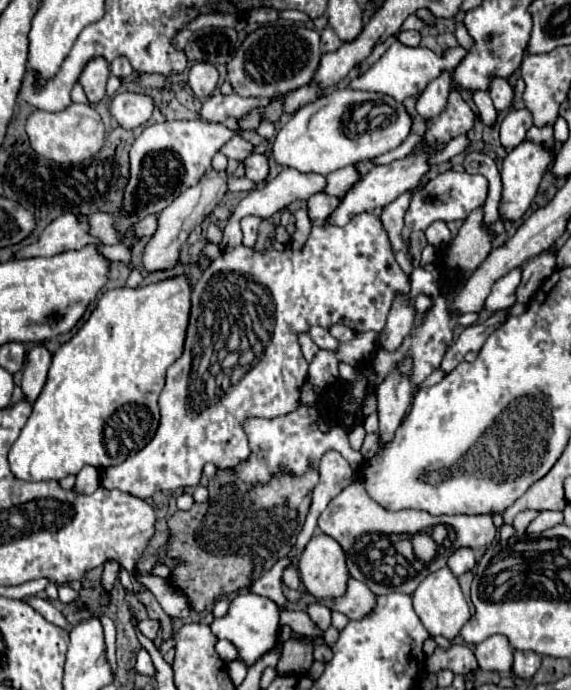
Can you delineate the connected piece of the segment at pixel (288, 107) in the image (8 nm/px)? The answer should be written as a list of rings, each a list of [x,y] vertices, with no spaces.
[[[306,84],[306,86],[298,88],[298,90],[292,90],[292,92],[288,92],[288,94],[286,94],[284,112],[292,114],[292,112],[296,112],[296,110],[298,110],[298,106],[304,106],[304,104],[308,104],[308,102],[316,100],[320,94],[322,94],[322,90],[320,90],[318,86],[314,86],[314,84]]]

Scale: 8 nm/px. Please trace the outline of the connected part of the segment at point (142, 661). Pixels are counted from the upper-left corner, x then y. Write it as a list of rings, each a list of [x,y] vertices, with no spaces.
[[[141,648],[140,652],[138,652],[138,656],[136,657],[136,670],[140,672],[140,674],[154,674],[154,664],[152,663],[152,658],[150,658],[150,654],[145,648]]]

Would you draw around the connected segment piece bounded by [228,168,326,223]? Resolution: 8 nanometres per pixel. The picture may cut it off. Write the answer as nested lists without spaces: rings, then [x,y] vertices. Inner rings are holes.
[[[284,168],[276,178],[268,180],[264,188],[252,190],[246,198],[242,198],[228,223],[239,223],[245,216],[270,218],[294,200],[308,200],[324,186],[326,178],[320,174],[302,174],[294,168]]]

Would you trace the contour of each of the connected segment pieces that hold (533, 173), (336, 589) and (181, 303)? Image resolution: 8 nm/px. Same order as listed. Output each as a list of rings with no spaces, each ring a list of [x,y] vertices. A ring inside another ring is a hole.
[[[522,142],[520,146],[516,146],[506,158],[504,158],[504,164],[502,164],[502,202],[500,202],[500,216],[502,218],[508,218],[508,220],[520,220],[522,214],[528,210],[528,206],[532,204],[536,192],[538,192],[538,186],[544,178],[544,174],[548,172],[548,166],[554,162],[554,148],[548,146],[548,144],[542,144],[542,142]]]
[[[326,534],[312,536],[298,558],[298,568],[302,584],[314,598],[330,602],[346,594],[350,572],[346,568],[346,556],[334,538]]]
[[[186,276],[104,292],[82,328],[52,358],[48,380],[34,402],[32,416],[8,454],[14,476],[20,480],[62,480],[68,474],[78,474],[86,464],[108,468],[140,452],[158,430],[158,396],[164,388],[168,366],[182,356],[188,320],[190,280]]]

